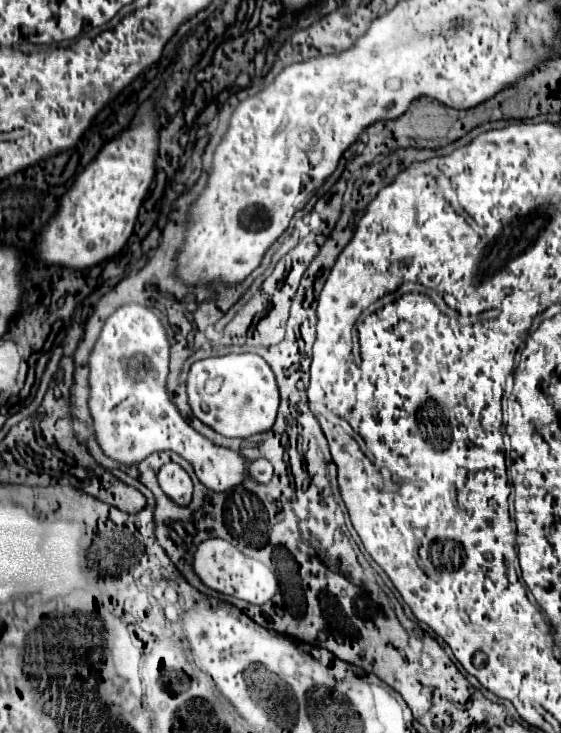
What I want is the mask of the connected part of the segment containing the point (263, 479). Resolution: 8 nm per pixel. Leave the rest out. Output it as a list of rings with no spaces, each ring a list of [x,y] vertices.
[[[258,458],[258,460],[254,460],[250,470],[252,470],[250,476],[252,476],[256,482],[260,482],[260,484],[270,482],[270,478],[272,478],[272,464],[270,464],[266,458]]]

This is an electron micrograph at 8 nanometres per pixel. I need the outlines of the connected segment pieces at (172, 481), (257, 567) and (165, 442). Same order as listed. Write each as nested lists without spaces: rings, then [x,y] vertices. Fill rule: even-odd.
[[[164,464],[158,472],[158,484],[164,494],[178,506],[188,506],[192,500],[193,482],[178,464]]]
[[[220,538],[204,540],[198,546],[198,550],[194,552],[194,558],[192,558],[192,570],[208,588],[212,588],[220,594],[228,594],[228,596],[246,600],[250,604],[268,602],[278,590],[278,582],[268,566],[264,566],[262,562],[258,562],[254,558],[244,556],[234,544],[220,540]]]
[[[126,304],[118,308],[106,322],[104,328],[90,352],[88,368],[90,368],[90,416],[94,420],[94,438],[100,444],[102,452],[118,464],[136,466],[146,456],[158,450],[172,450],[184,460],[188,460],[194,468],[198,480],[212,492],[224,492],[244,482],[246,458],[242,452],[216,446],[202,434],[198,434],[178,412],[178,408],[170,402],[170,394],[166,392],[166,376],[168,376],[168,360],[170,360],[170,344],[166,338],[166,330],[162,322],[152,314],[152,310],[140,304]]]

